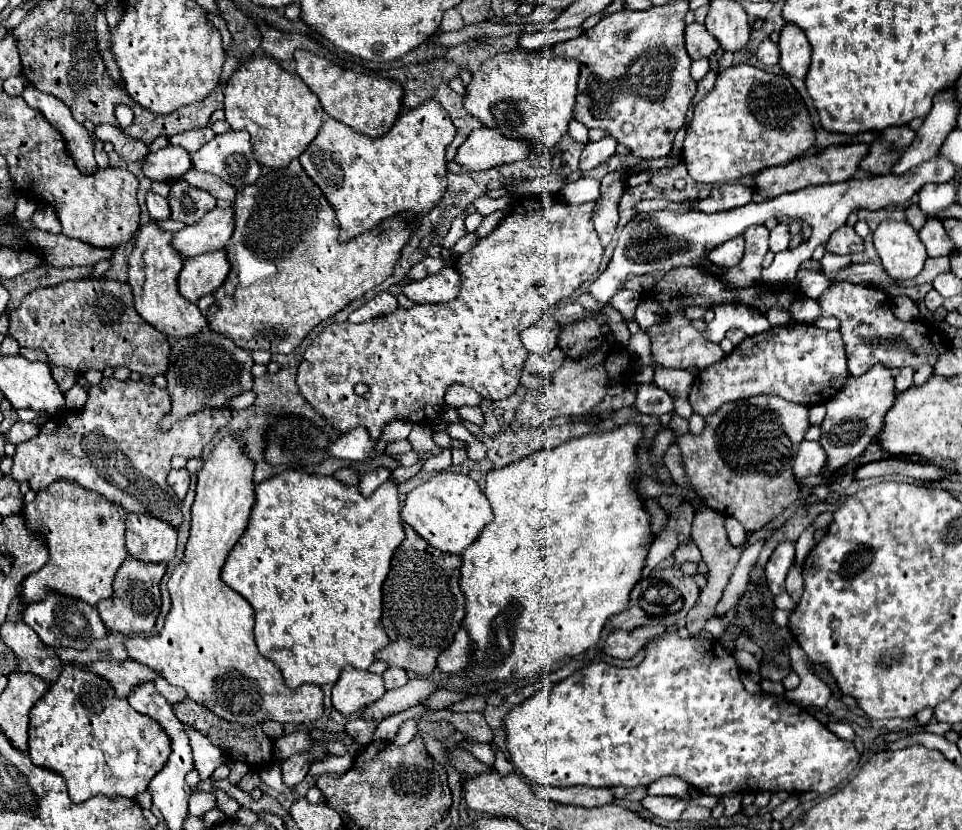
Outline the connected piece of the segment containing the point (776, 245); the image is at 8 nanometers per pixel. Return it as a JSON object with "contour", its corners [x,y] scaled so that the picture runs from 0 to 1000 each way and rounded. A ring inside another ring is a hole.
{"contour":[[[809,269],[809,271],[800,278],[800,302],[802,302],[802,305],[817,302],[817,300],[819,300],[819,290],[821,290],[819,271],[817,271],[817,269]]]}

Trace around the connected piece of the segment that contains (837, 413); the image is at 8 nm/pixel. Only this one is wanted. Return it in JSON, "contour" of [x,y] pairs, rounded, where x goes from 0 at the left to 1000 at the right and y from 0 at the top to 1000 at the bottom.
{"contour":[[[909,440],[902,449],[894,454],[881,454],[879,464],[859,483],[859,502],[852,512],[854,527],[852,536],[859,543],[859,563],[867,570],[879,558],[896,548],[902,534],[913,524],[921,495],[929,488],[929,454],[919,440]]]}

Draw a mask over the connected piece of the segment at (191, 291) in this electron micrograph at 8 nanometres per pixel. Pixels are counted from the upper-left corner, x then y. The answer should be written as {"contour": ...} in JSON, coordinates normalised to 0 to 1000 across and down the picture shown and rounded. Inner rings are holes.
{"contour":[[[233,300],[191,312],[191,322],[185,334],[187,355],[204,365],[210,355],[222,353],[233,341],[237,327],[239,317]]]}

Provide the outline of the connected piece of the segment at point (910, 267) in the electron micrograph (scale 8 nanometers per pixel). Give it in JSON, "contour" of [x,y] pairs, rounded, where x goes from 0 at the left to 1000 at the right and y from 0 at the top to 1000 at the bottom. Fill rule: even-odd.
{"contour":[[[917,266],[909,278],[909,295],[917,322],[931,339],[952,334],[965,310],[954,281],[940,266]]]}

